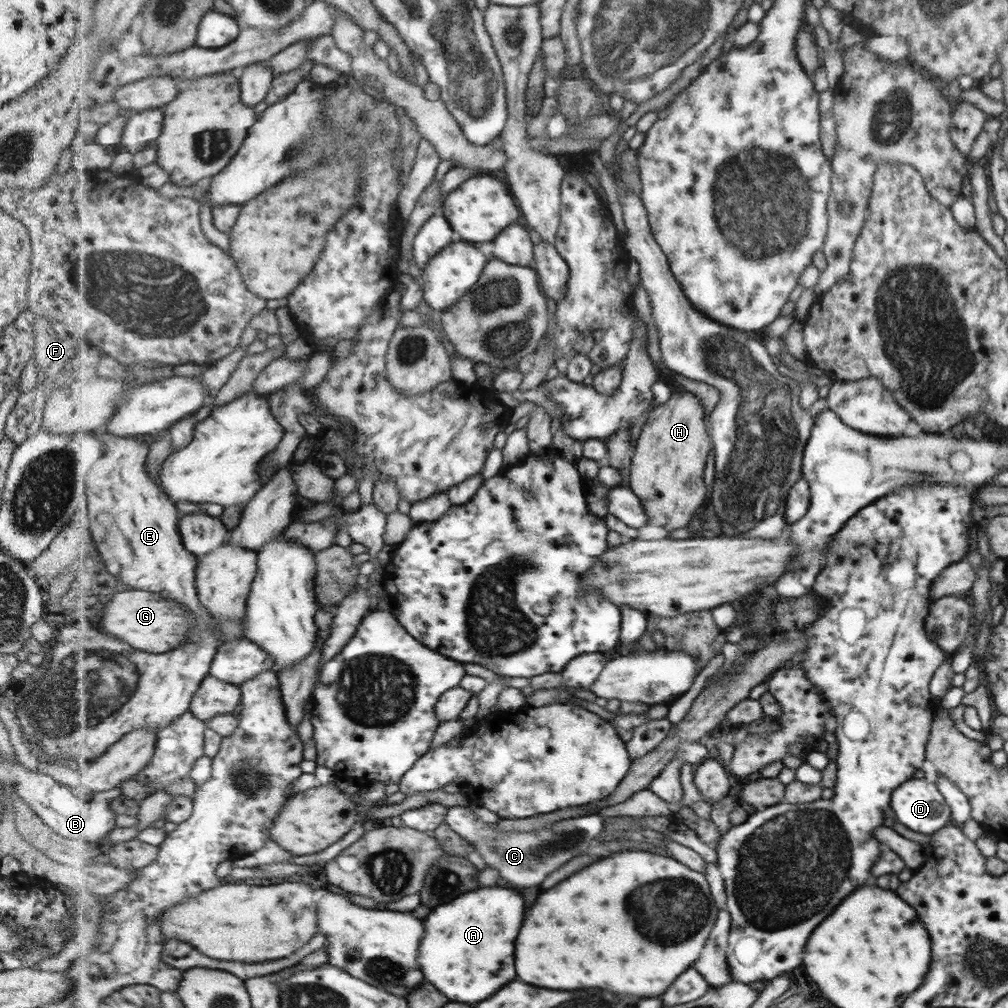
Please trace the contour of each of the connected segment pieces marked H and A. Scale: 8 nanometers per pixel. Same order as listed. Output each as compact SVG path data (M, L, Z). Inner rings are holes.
M675 392L667 402L651 410L644 422L632 456L628 486L642 500L650 516L649 525L661 526L667 532L685 528L691 522L691 518L696 516L695 512L699 510L699 506L705 502L709 492L704 476L712 450L705 424L706 416L704 404L699 396L691 392Z
M479 888L475 892L467 892L449 902L447 906L435 908L431 916L425 920L425 942L421 943L421 970L425 970L425 978L435 984L445 996L453 1002L477 1004L479 1000L487 1000L495 992L499 992L505 984L517 978L515 972L515 940L523 926L525 918L525 898L511 888Z

